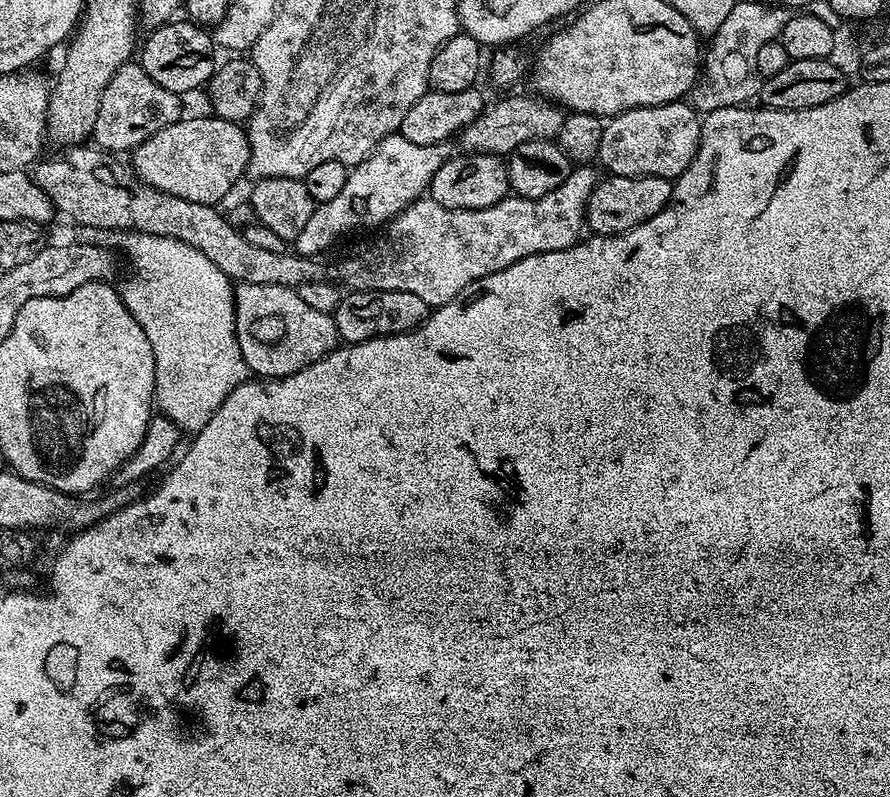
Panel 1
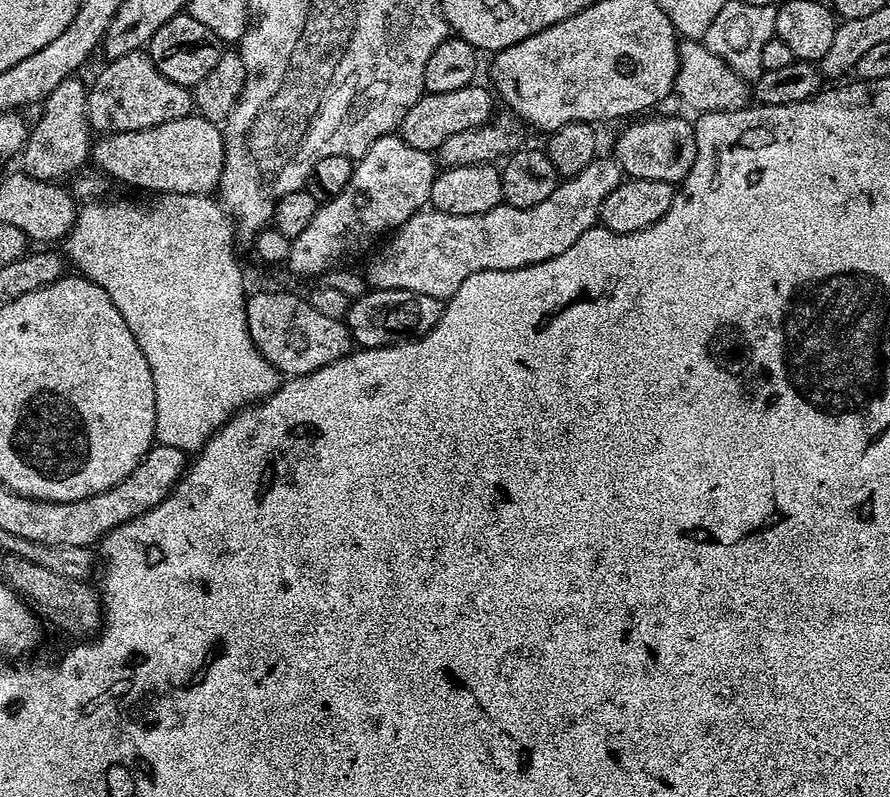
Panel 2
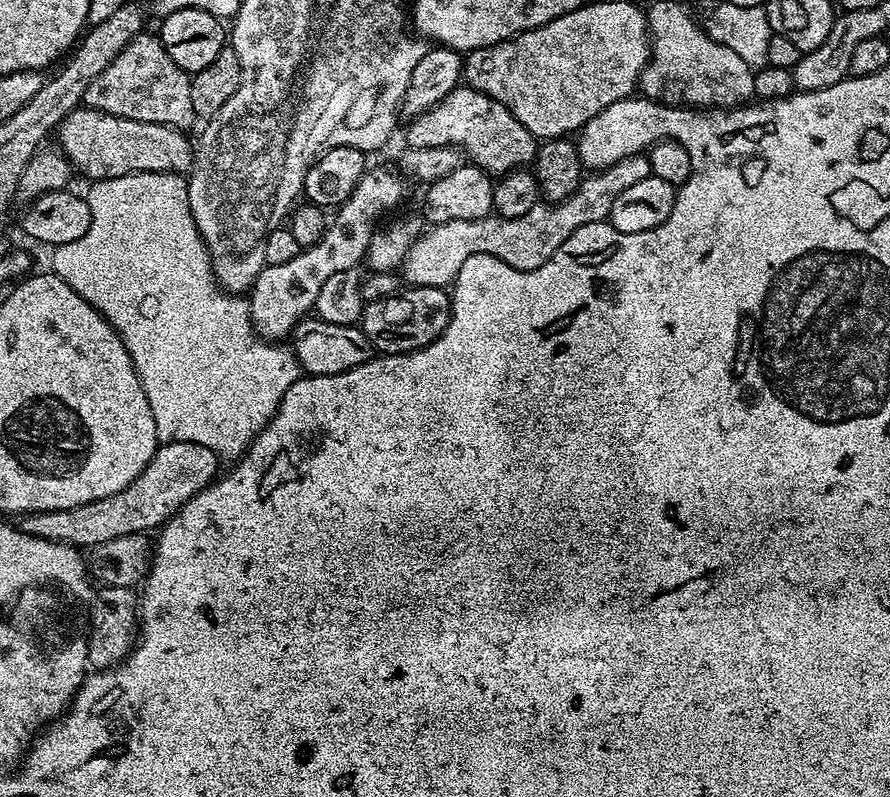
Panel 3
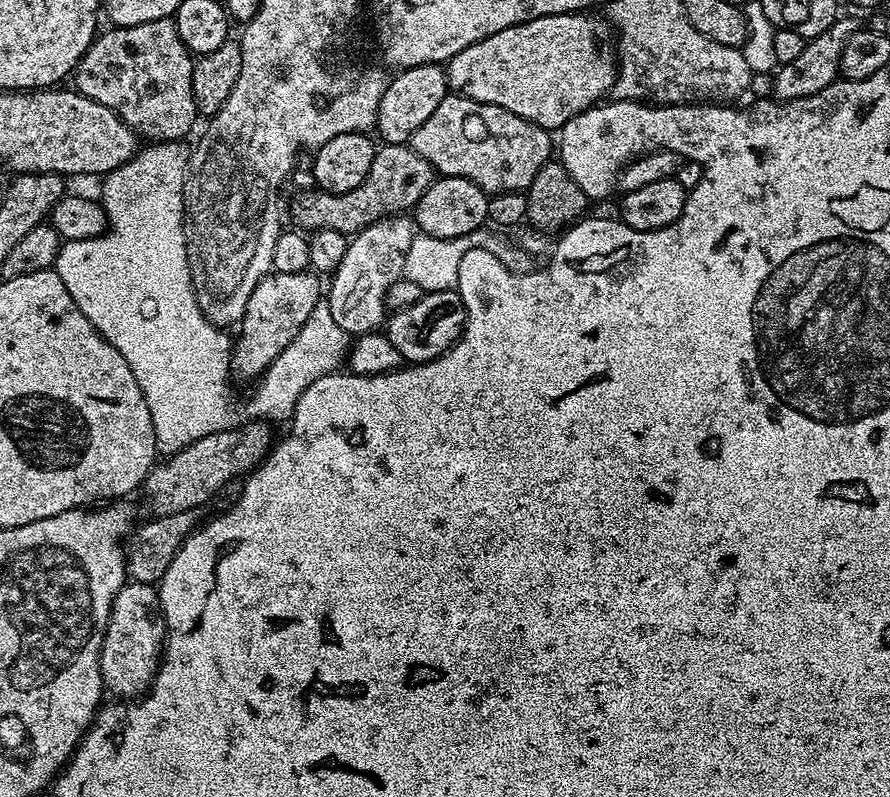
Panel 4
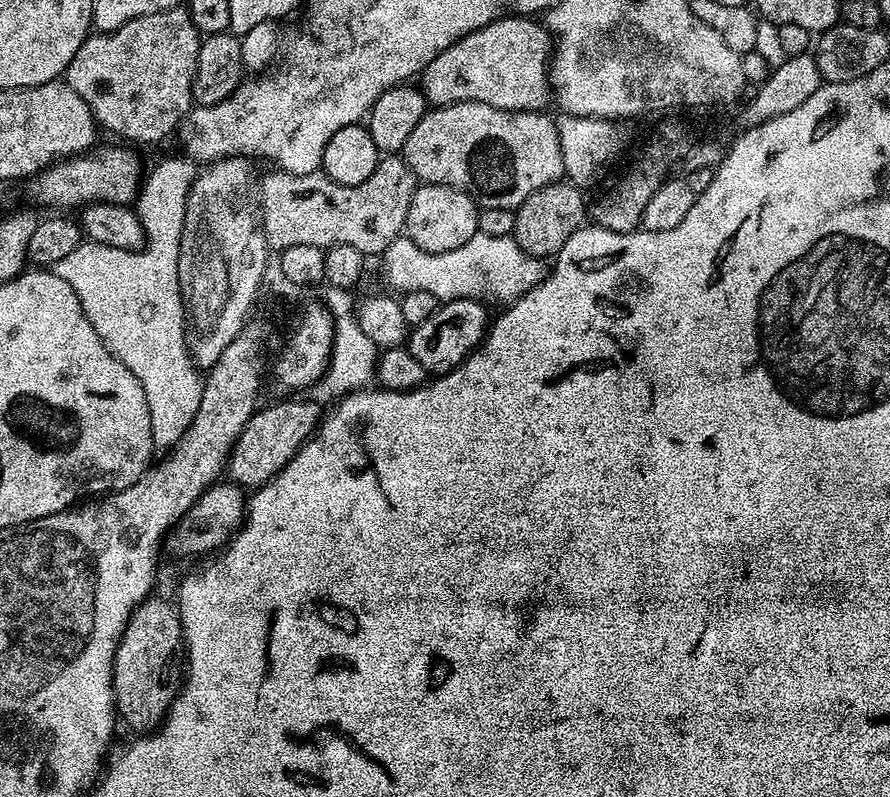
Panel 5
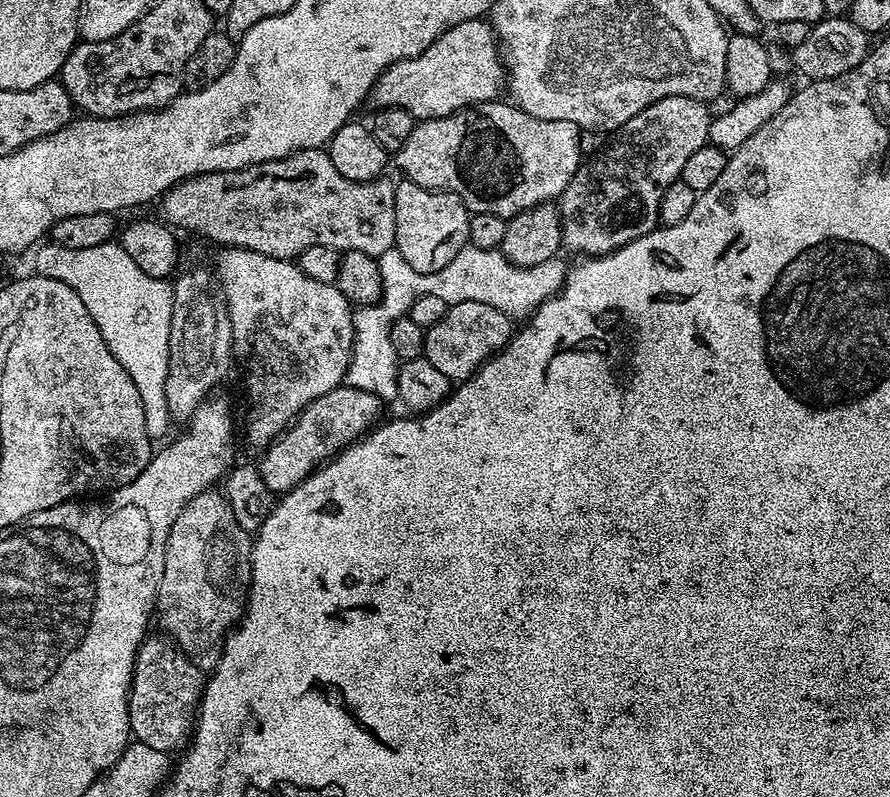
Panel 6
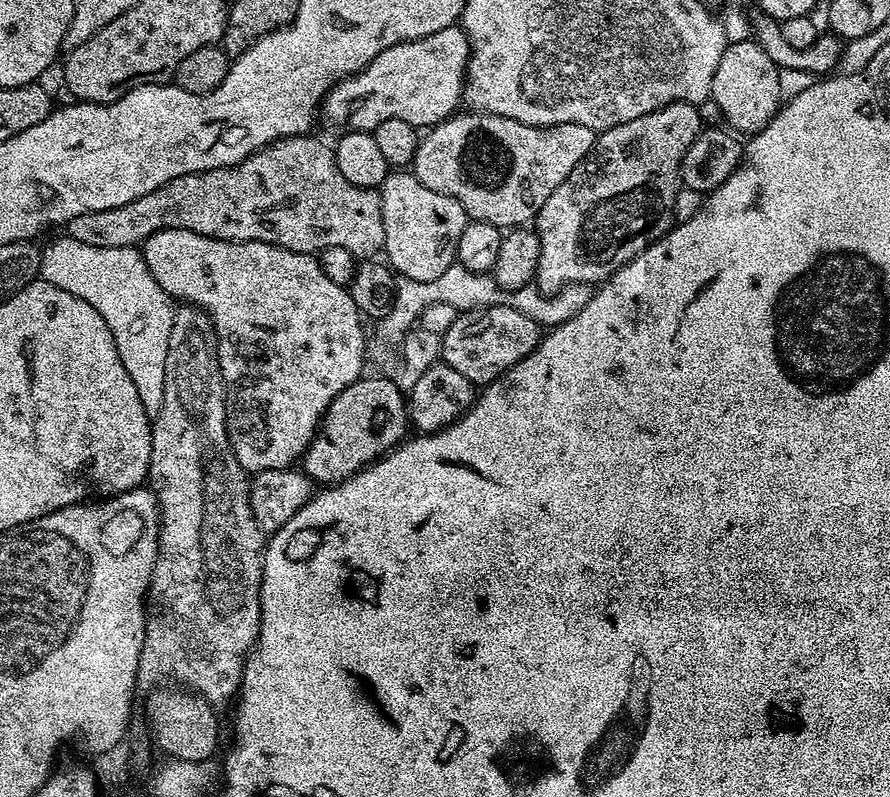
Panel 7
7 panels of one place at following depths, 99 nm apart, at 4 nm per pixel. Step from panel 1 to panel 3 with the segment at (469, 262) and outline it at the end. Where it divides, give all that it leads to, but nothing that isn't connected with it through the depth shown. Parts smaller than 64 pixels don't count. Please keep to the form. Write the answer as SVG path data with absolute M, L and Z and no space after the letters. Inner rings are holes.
M636 150L633 156L624 156L621 160L585 175L580 185L564 200L541 202L534 210L522 214L522 218L502 218L498 215L483 216L477 220L459 220L445 224L433 224L410 246L402 265L402 276L409 285L421 288L447 289L455 281L458 270L466 258L474 254L490 254L514 270L529 272L554 258L554 254L582 226L602 224L608 220L614 198L630 186L642 182L642 178L652 175L652 163L643 151Z

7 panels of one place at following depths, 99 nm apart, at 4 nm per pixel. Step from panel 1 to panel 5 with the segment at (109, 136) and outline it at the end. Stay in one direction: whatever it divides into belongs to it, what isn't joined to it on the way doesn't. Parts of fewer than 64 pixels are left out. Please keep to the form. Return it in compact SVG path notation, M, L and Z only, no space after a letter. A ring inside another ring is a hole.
M187 7L167 8L142 18L134 18L113 32L89 34L78 46L78 54L70 58L66 82L90 106L97 125L124 142L156 144L175 133L183 124L185 116L192 111L192 79L196 73L198 50L202 37L194 26Z

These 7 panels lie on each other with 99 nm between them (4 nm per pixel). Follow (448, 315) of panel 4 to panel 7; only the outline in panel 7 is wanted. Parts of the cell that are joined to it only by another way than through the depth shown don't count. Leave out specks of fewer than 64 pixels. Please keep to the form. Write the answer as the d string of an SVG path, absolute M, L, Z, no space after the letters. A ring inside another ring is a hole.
M507 302L489 308L475 308L473 312L459 313L454 326L444 332L440 358L443 363L458 370L458 374L462 374L462 378L469 380L473 386L493 384L499 376L510 371L518 362L522 362L526 354L530 354L540 345L541 335L541 325L536 324L534 318L522 314L522 310L514 310Z

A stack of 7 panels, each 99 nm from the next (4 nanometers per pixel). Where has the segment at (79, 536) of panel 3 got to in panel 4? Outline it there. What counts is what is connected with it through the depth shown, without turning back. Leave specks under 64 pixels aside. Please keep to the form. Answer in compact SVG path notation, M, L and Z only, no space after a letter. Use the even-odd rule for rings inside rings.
M244 422L227 432L206 434L206 438L198 438L198 442L157 463L145 476L142 485L149 513L165 516L191 508L203 509L203 504L211 496L218 495L231 482L232 476L247 477L274 447L272 432L267 427L271 428L264 422Z

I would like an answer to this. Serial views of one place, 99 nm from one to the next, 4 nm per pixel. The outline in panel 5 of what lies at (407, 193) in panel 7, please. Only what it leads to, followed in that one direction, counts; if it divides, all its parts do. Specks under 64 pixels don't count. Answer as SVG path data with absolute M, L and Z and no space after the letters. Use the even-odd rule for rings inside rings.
M421 183L414 190L414 198L410 198L410 210L406 210L404 232L412 239L414 246L418 246L430 254L446 254L446 250L458 250L462 246L462 242L470 242L470 238L474 238L474 234L478 230L479 217L480 208L476 201L462 190L441 184Z

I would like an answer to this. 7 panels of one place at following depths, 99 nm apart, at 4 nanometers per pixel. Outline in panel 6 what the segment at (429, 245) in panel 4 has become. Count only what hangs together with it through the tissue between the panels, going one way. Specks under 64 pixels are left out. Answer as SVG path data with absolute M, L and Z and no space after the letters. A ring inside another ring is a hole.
M395 246L386 250L378 257L382 270L382 298L374 304L374 310L384 308L384 312L370 312L362 308L362 320L370 328L374 326L374 334L380 336L384 342L384 350L394 354L394 346L390 343L390 330L395 320L403 320L408 315L410 306L422 298L422 294L438 294L442 302L448 305L458 302L486 302L486 306L494 306L494 310L502 310L502 314L513 318L527 318L536 311L542 302L555 296L564 286L564 279L568 276L568 268L560 258L541 262L533 268L519 268L514 262L507 260L500 251L491 248L482 250L471 246L458 250L456 257L442 266L442 270L433 272L419 272L402 258Z

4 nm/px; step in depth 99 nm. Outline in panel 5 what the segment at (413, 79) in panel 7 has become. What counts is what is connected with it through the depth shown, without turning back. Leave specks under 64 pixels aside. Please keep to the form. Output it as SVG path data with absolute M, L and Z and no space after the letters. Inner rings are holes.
M503 16L470 34L466 34L454 46L442 50L430 66L426 66L418 77L418 88L429 105L482 102L511 112L535 112L547 109L550 104L550 57L554 41L539 19L527 16Z

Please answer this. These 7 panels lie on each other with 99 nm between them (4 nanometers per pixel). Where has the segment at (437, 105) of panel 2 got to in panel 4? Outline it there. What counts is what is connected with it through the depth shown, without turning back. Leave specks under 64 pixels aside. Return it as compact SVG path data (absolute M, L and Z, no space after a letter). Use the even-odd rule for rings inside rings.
M450 94L442 102L438 102L438 110L414 130L410 147L440 176L461 176L470 178L483 192L524 192L534 182L534 174L542 170L542 166L553 159L554 140L549 129L538 126L534 122L526 122L526 118L518 118L518 114L510 114L510 110L502 110L502 106L494 106L486 102L474 102L459 94Z

